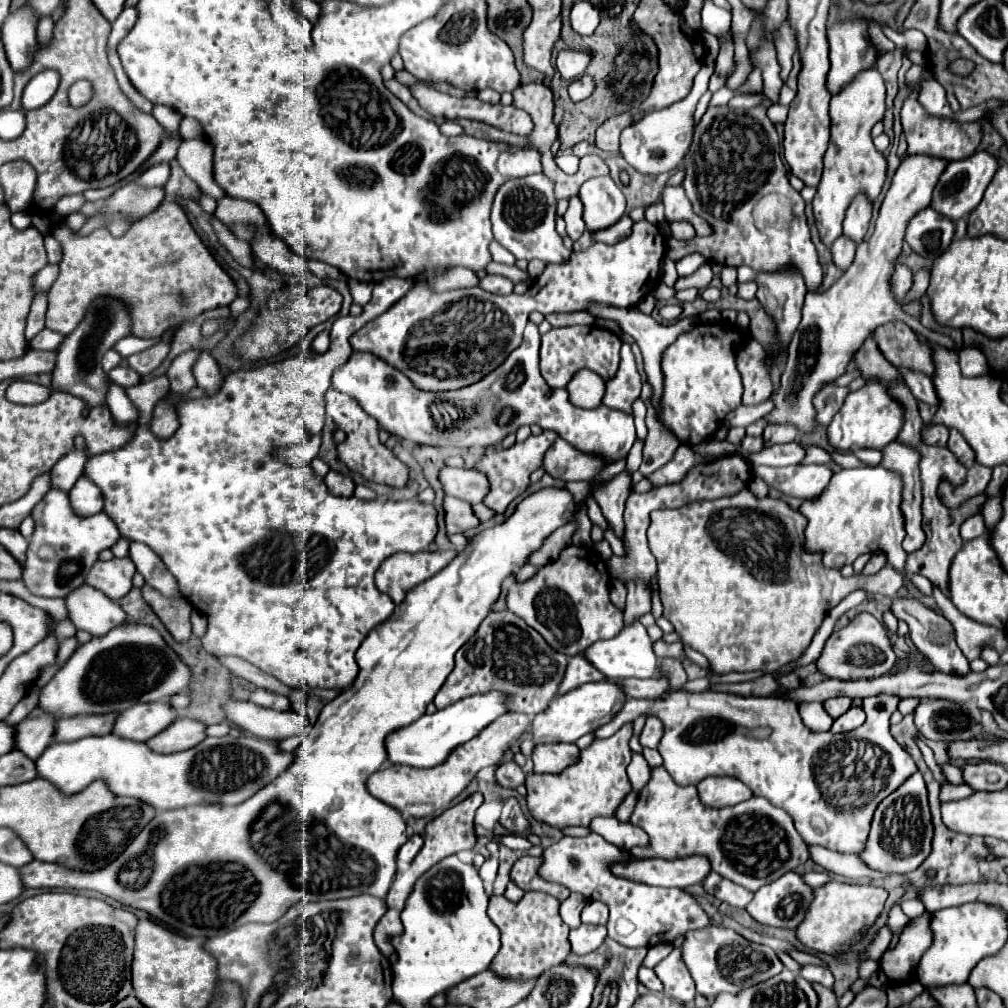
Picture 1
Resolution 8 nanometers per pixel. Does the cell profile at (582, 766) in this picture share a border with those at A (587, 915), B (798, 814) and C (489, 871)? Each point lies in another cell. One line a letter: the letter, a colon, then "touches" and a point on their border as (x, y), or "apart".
A: apart
B: touches (614, 732)
C: apart

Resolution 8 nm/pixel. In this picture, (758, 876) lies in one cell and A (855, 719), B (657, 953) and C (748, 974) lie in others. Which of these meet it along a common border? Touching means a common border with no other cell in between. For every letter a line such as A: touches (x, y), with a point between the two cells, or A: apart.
A: apart
B: apart
C: apart

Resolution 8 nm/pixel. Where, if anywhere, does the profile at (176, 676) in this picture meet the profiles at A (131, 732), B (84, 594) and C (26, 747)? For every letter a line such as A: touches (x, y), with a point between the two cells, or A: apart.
A: touches (141, 703)
B: touches (110, 630)
C: touches (46, 714)

